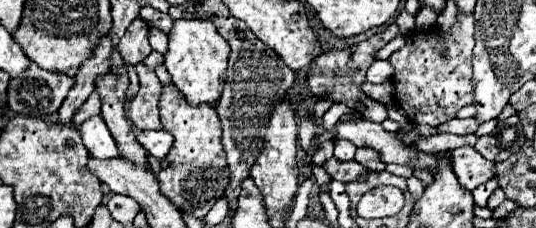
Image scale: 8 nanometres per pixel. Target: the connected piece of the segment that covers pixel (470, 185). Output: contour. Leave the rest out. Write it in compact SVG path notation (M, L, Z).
M474 147L450 149L450 151L446 151L446 157L452 163L458 183L468 191L474 191L478 185L482 185L494 177L496 163L484 159Z

